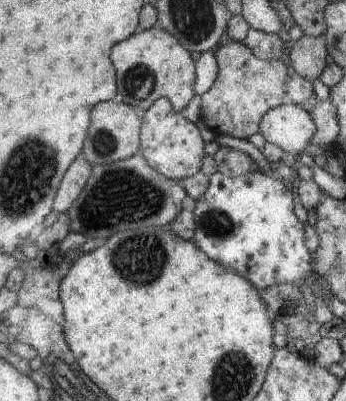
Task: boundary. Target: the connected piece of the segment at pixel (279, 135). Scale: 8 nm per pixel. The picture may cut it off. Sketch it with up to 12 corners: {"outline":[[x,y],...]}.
{"outline":[[287,101],[259,123],[266,143],[290,154],[310,151],[309,114]]}

